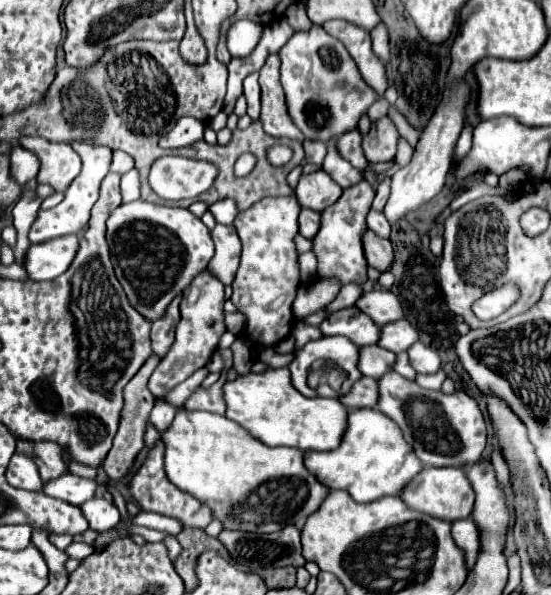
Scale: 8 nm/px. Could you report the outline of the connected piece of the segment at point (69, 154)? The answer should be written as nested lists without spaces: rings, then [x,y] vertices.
[[[23,137],[23,139],[19,139],[19,147],[27,147],[29,151],[33,151],[39,157],[41,169],[39,169],[39,175],[37,175],[37,183],[47,183],[55,191],[63,193],[81,171],[81,159],[73,151],[73,147],[67,145],[67,143],[53,143],[53,141],[47,141],[43,137]]]

